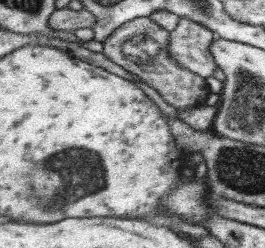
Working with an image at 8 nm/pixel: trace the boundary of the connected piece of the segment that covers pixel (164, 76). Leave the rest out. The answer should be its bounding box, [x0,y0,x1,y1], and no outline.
[103,18,210,109]

